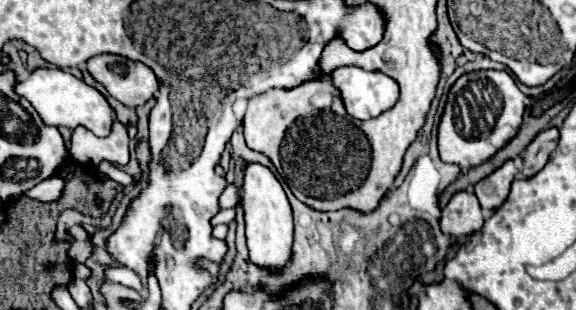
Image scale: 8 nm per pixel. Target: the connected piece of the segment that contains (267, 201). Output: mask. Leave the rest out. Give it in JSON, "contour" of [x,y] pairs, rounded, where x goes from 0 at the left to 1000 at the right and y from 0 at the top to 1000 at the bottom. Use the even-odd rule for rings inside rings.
{"contour":[[[427,526],[420,597],[420,674],[427,713],[427,771],[434,835],[444,855],[490,861],[503,829],[507,790],[507,674],[479,565],[451,526]]]}

